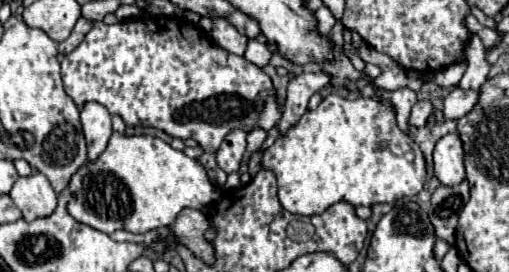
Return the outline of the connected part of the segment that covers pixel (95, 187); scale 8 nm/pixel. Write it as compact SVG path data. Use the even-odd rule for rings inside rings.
M114 131L108 147L104 149L104 153L100 153L100 157L96 161L86 161L68 181L68 189L70 189L70 203L66 205L68 213L92 227L98 229L102 233L114 233L118 229L124 231L132 231L132 233L146 233L150 229L162 229L174 223L176 215L184 209L184 207L192 207L192 209L210 209L212 201L216 201L220 197L218 191L212 189L212 183L208 181L206 169L198 159L190 159L186 157L182 151L172 149L166 141L152 137L152 135L124 135Z

